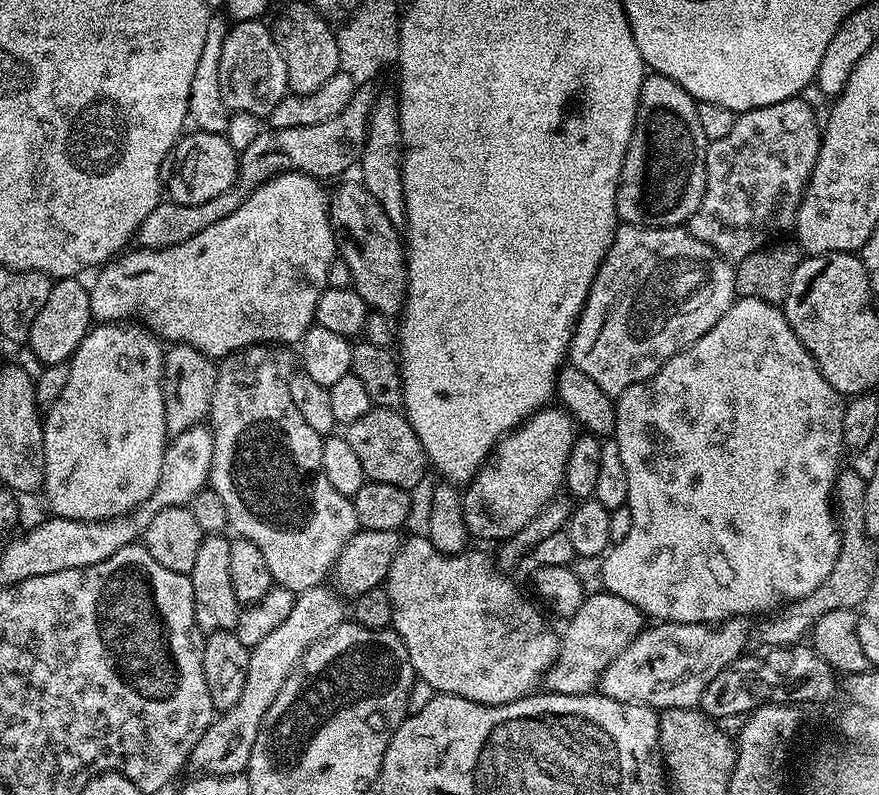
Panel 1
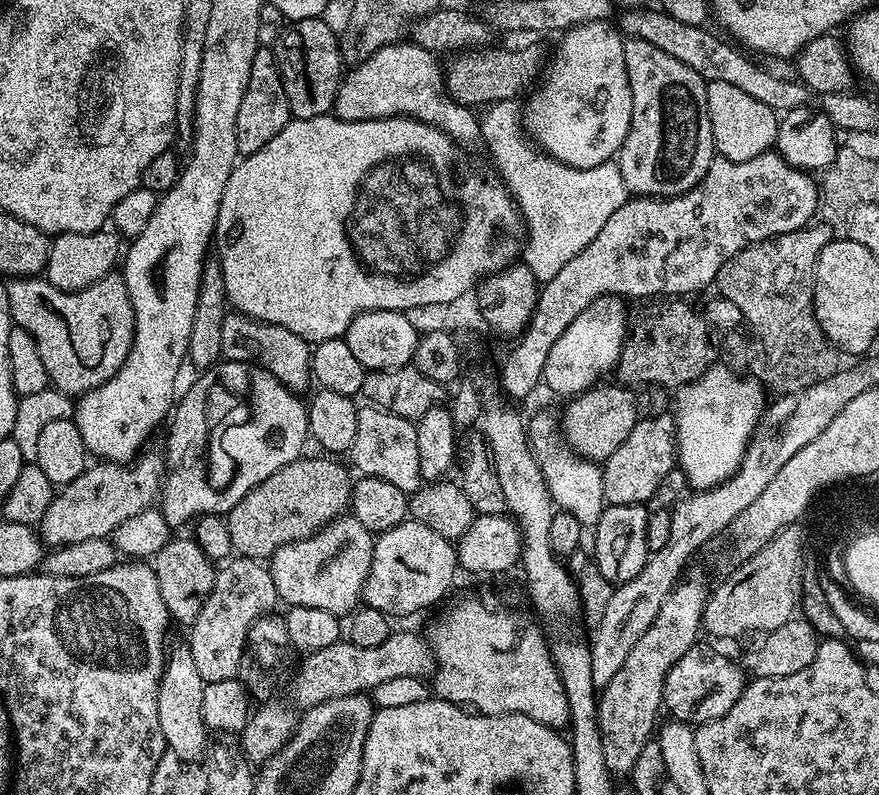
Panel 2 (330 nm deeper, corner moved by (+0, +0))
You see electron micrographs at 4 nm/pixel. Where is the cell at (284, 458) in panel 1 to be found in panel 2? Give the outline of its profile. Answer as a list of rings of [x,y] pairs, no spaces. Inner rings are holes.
[[[345,514],[337,516],[325,528],[305,540],[295,540],[282,546],[270,558],[270,571],[274,578],[277,597],[283,603],[285,600],[285,605],[294,608],[314,606],[318,610],[330,610],[330,614],[335,616],[347,617],[361,603],[364,583],[370,574],[373,543],[374,533],[366,530],[366,526],[362,526],[362,522],[358,522],[358,518]]]

